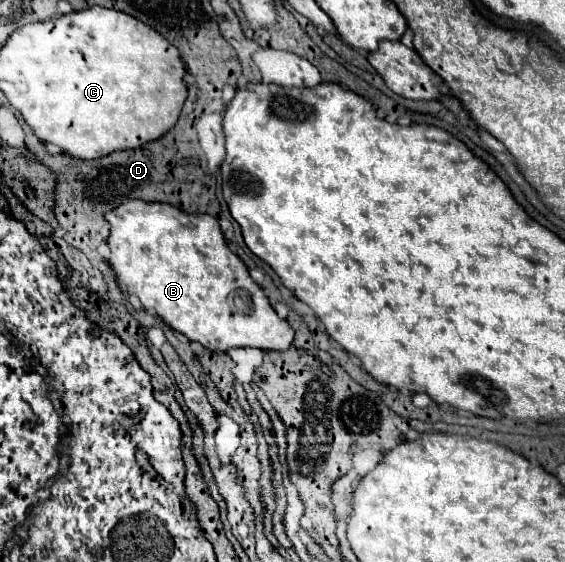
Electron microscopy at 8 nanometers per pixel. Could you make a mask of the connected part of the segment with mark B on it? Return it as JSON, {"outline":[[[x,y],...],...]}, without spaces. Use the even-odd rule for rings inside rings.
{"outline":[[[129,200],[115,210],[105,214],[107,222],[111,224],[109,234],[109,248],[111,248],[111,266],[117,278],[127,286],[129,294],[139,296],[143,308],[171,328],[185,335],[190,341],[201,342],[205,348],[213,352],[225,352],[229,348],[253,346],[261,350],[287,350],[293,344],[295,330],[289,326],[287,320],[281,320],[277,312],[271,308],[265,292],[261,286],[253,282],[249,276],[247,266],[233,254],[221,234],[219,222],[209,214],[187,214],[171,204],[165,202],[141,202]],[[235,290],[247,290],[253,302],[253,312],[247,316],[233,314],[227,298]]]}

